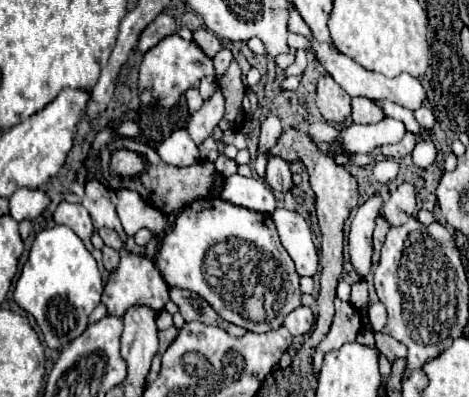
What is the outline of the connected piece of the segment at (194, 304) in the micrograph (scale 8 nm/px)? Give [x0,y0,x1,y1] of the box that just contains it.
[170,289,246,337]

